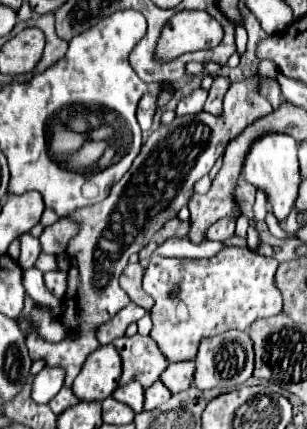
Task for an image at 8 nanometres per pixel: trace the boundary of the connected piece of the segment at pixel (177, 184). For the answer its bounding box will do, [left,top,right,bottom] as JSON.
[26,60,278,388]

